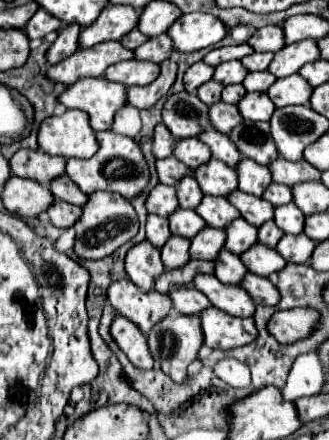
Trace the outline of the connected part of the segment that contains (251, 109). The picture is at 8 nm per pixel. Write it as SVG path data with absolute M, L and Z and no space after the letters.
M254 91L254 93L246 93L240 99L238 109L244 119L268 121L272 117L272 111L276 109L276 105L268 99L268 95L264 91Z

